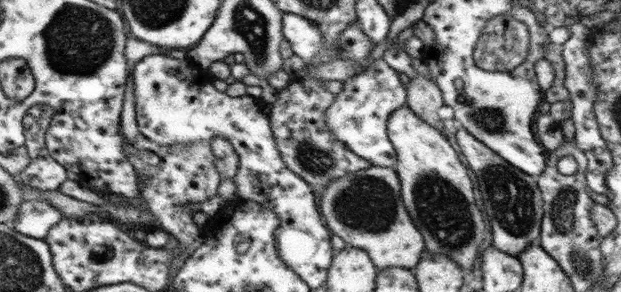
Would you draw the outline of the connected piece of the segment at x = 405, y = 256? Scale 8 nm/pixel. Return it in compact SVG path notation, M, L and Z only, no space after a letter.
M372 167L350 172L348 176L334 179L325 187L326 190L317 198L317 202L324 223L332 233L347 242L348 246L366 251L378 270L396 267L413 270L418 265L425 249L425 240L404 207L400 181L394 167Z

